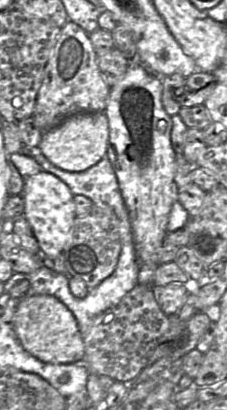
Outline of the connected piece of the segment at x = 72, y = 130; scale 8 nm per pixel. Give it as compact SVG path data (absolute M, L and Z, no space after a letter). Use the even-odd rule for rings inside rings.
M104 112L78 113L68 116L57 127L43 132L38 148L54 166L69 172L81 172L106 157L108 142L109 124Z

